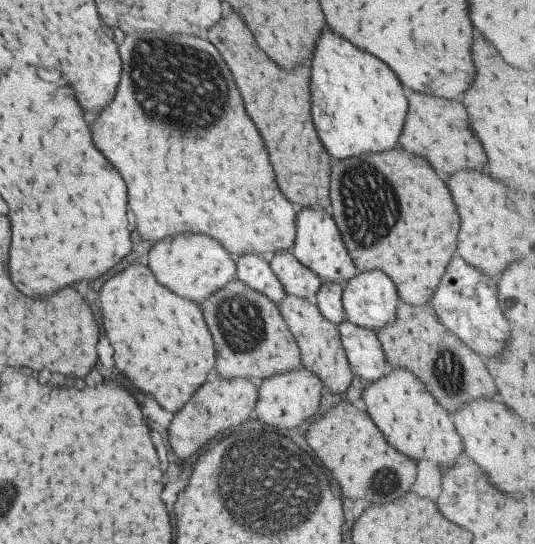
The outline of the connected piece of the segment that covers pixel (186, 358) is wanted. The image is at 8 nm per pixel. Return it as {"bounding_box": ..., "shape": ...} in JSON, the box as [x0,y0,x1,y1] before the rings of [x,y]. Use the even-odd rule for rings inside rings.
{"bounding_box":[100,264,214,410],"shape":[[[140,264],[128,266],[122,276],[112,276],[100,292],[102,312],[104,312],[104,330],[106,336],[114,348],[114,362],[120,368],[120,372],[130,378],[134,388],[140,388],[144,394],[156,396],[156,402],[166,410],[180,410],[190,396],[200,388],[200,384],[206,382],[210,370],[214,368],[214,342],[206,328],[202,310],[186,298],[180,298],[168,288],[160,286],[154,278],[154,274]]]}

